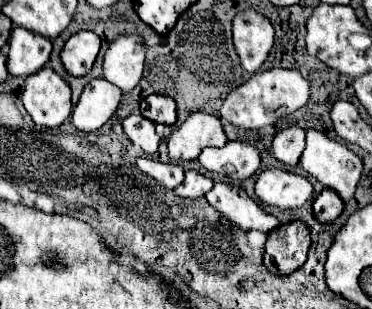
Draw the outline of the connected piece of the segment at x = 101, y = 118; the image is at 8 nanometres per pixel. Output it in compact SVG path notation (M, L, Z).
M104 78L92 80L84 88L72 112L72 124L82 132L94 132L102 128L116 112L120 98L122 98L122 92L114 84L106 82Z

